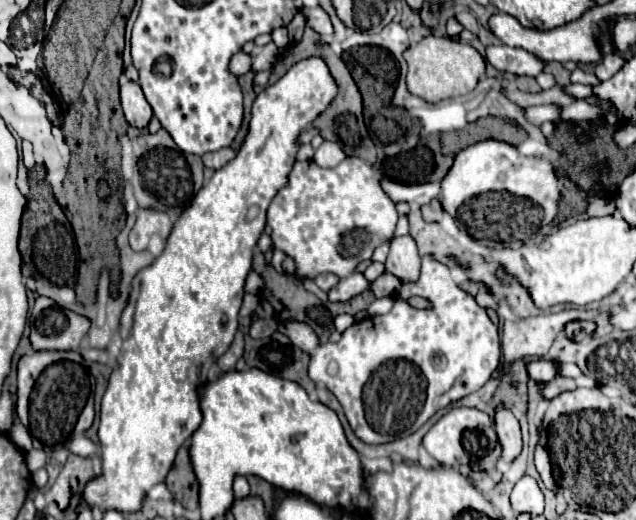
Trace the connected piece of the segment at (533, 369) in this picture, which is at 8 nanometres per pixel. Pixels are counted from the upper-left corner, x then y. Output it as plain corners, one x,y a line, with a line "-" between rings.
538,359
538,361
530,361
526,365
526,371
532,379
536,381
550,381
556,371
558,371
558,365
554,361
544,361
544,359

